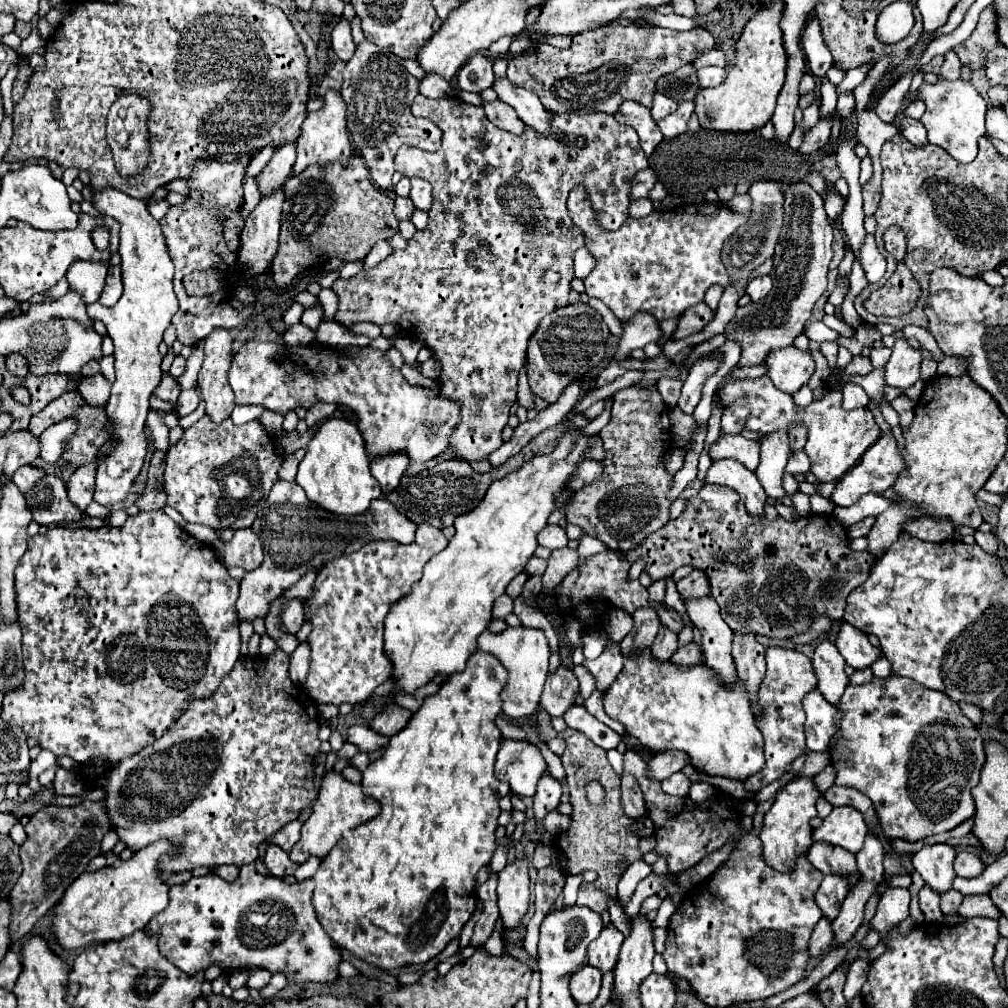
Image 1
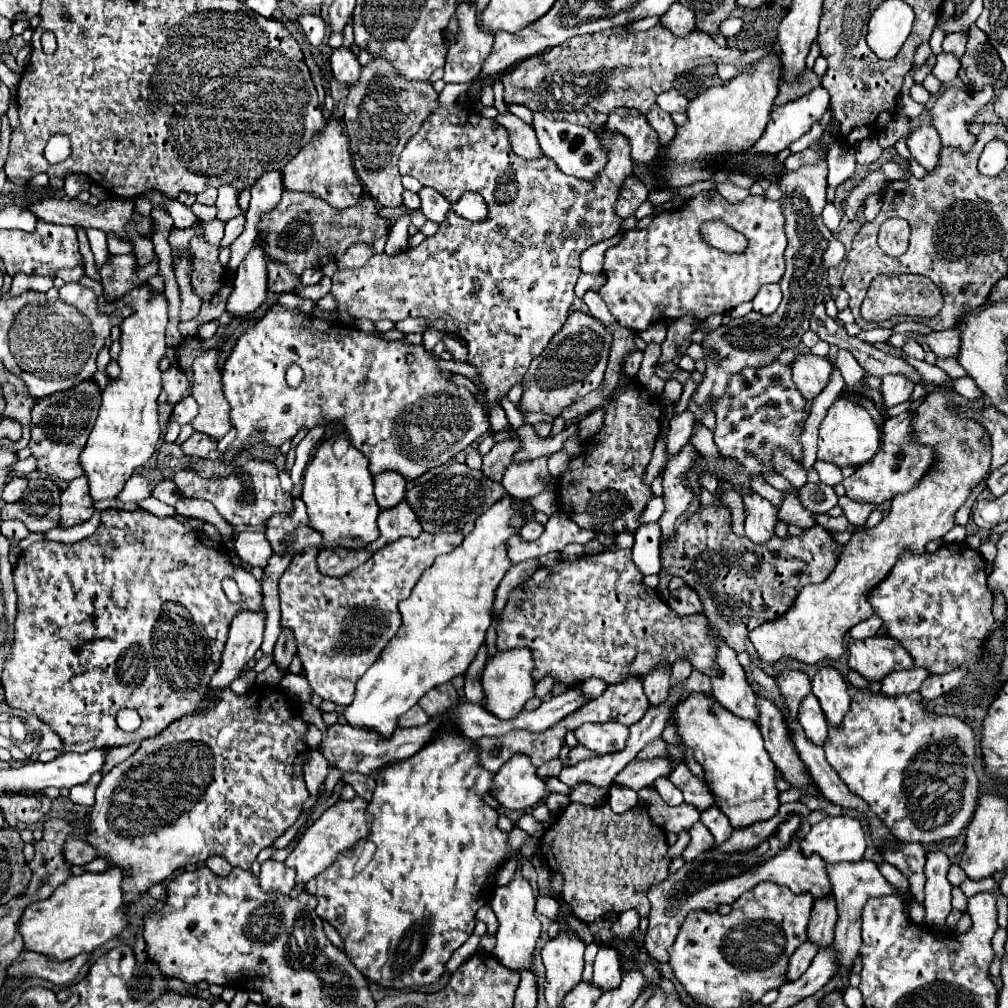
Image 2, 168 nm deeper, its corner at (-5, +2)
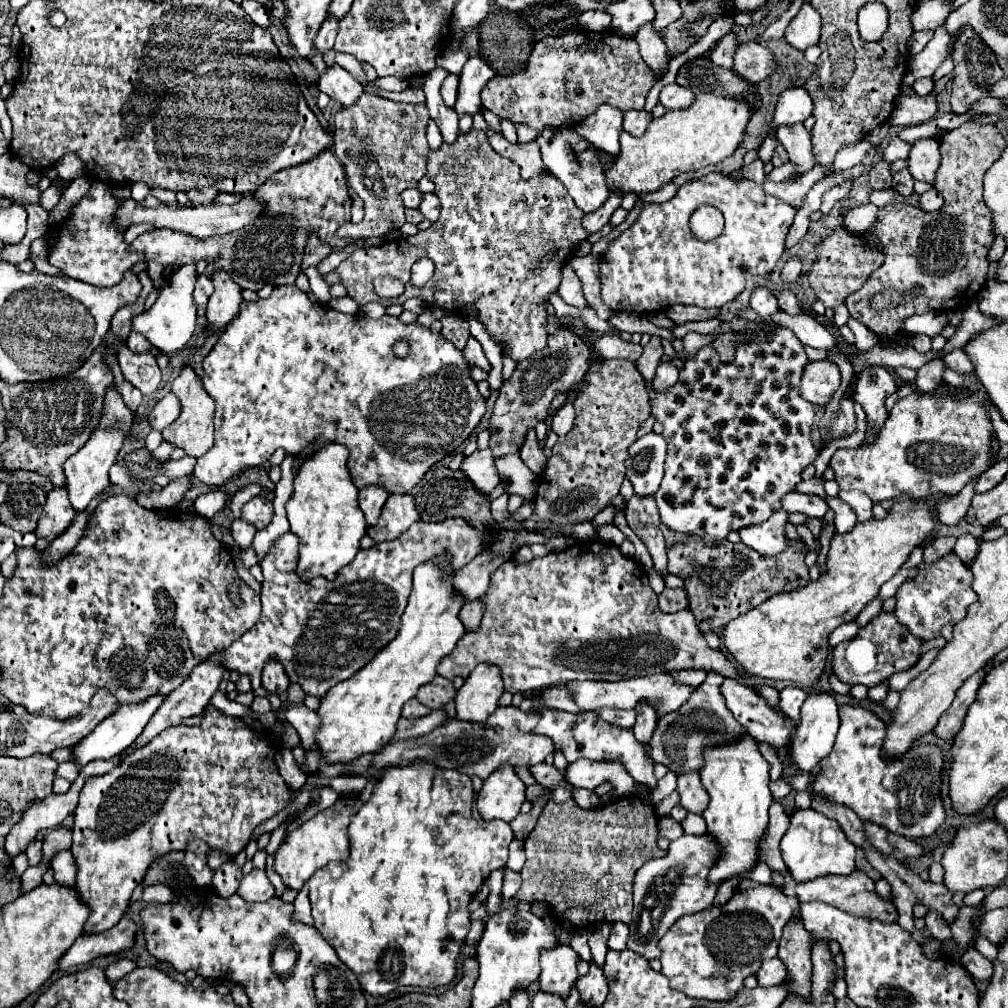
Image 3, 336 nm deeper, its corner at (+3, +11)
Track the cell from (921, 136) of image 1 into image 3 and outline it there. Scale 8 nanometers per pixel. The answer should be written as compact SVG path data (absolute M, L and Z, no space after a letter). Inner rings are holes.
M922 138L914 142L908 158L908 170L914 180L932 184L936 180L936 170L940 164L938 142L932 138Z

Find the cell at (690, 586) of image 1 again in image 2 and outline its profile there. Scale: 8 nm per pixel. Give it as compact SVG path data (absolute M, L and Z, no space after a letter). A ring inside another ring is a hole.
M682 585L680 589L670 593L668 605L676 609L678 615L692 615L692 613L702 613L702 601L694 589L688 585Z

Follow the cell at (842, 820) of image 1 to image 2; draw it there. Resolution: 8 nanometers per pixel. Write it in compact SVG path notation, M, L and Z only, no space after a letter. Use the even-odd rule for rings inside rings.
M850 815L824 817L812 825L810 833L800 841L802 853L818 853L828 863L860 861L866 851L866 833L862 821Z

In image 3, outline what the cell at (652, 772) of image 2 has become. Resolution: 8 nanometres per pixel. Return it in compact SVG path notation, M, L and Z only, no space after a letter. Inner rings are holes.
M576 760L566 766L564 778L574 788L590 788L590 790L600 786L604 780L610 780L618 796L632 794L632 788L634 788L634 780L616 762L596 764L590 760Z

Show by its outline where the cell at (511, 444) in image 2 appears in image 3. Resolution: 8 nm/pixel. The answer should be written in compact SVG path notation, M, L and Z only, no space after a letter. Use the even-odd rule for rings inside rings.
M476 450L474 454L470 454L468 458L462 460L460 470L464 472L464 476L474 484L474 488L482 494L488 494L490 490L494 490L500 482L498 470L494 466L494 458L492 452L486 450Z

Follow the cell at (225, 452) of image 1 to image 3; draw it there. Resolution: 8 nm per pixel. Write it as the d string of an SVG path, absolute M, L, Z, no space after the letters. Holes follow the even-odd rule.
M254 496L244 508L242 508L242 518L250 524L256 526L256 530L266 528L272 522L274 516L274 508L272 502L264 500L262 496Z

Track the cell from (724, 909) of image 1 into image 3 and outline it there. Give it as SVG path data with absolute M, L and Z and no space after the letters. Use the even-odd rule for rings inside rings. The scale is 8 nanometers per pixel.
M740 882L734 896L720 908L722 916L718 916L718 908L682 916L660 938L662 974L674 990L690 998L732 1000L744 986L744 978L756 974L764 960L776 956L778 940L788 916L792 916L792 908L798 908L798 900L776 892L770 884Z

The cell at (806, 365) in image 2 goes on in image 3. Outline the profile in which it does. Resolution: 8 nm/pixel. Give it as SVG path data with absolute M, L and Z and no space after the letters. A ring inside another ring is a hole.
M828 360L810 362L808 368L804 368L800 394L810 404L826 406L832 400L838 386L840 386L840 372L838 372L836 364L832 364Z

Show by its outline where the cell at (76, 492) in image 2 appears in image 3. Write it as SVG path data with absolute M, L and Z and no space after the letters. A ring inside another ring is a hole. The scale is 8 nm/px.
M54 488L48 494L48 500L46 500L44 510L42 510L42 516L38 518L36 536L52 542L54 538L58 538L70 526L74 516L76 516L76 512L70 506L66 488Z

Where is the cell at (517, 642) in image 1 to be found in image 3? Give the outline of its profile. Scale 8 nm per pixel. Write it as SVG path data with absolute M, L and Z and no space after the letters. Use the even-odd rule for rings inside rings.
M488 664L476 666L454 698L456 720L486 722L486 718L498 708L496 702L502 692L504 688L496 668L488 668Z

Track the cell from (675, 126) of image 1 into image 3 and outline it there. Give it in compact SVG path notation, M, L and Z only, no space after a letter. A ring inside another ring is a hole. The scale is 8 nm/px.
M644 110L640 112L624 112L624 122L622 128L624 132L632 134L632 136L642 136L646 132L646 126L650 124L652 114L646 114Z

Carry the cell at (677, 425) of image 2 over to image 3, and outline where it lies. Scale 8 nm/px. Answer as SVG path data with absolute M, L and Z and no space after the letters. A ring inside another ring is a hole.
M646 434L628 448L626 478L634 486L634 496L650 496L664 476L666 444L660 434Z

